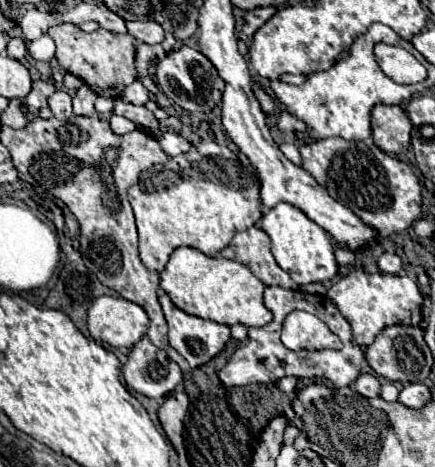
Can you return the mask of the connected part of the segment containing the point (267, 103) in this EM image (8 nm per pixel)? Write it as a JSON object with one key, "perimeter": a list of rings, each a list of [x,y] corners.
{"perimeter":[[[253,84],[253,86],[255,86],[255,96],[259,98],[261,110],[263,110],[265,114],[271,114],[271,112],[275,112],[275,110],[277,110],[277,104],[273,102],[273,98],[271,98],[269,94],[265,94],[265,92],[261,90],[261,86],[259,86],[259,84]]]}

